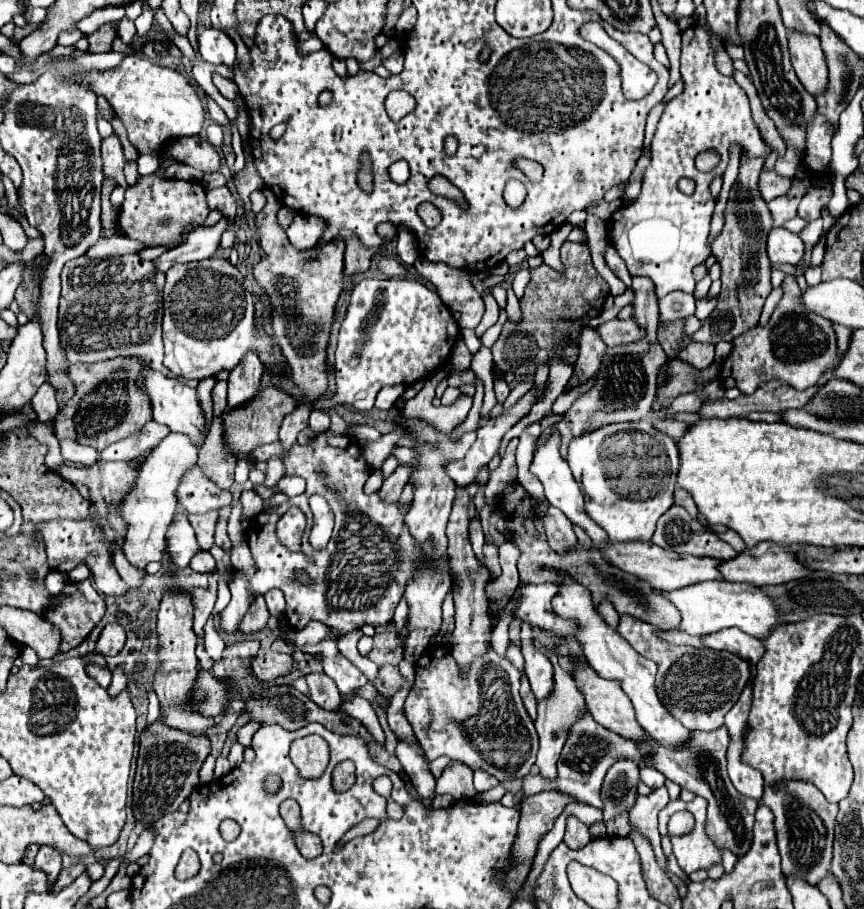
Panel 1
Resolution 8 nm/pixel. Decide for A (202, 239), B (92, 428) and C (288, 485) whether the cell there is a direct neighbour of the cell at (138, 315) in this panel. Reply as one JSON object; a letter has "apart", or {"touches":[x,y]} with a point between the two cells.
{"A":{"touches":[157,269]},"B":{"touches":[115,358]},"C":"apart"}

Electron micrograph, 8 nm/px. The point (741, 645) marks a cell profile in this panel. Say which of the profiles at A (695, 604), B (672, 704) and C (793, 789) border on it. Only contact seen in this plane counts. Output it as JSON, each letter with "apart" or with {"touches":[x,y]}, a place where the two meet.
{"A":{"touches":[735,628]},"B":{"touches":[727,652]},"C":"apart"}

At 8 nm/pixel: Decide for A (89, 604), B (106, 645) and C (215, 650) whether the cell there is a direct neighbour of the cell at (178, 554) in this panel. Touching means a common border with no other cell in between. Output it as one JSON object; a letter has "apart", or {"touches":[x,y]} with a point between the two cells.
{"A":"apart","B":"apart","C":"apart"}

